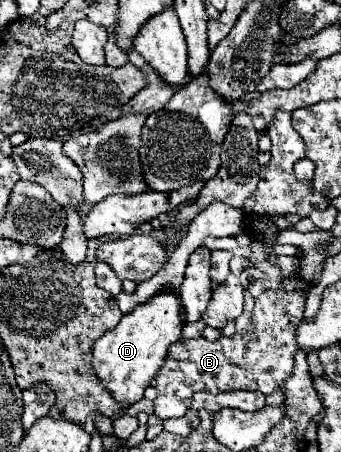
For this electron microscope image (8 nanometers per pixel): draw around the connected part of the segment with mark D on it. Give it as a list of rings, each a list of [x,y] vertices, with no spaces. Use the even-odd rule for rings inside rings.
[[[160,292],[146,304],[140,304],[130,314],[122,316],[116,328],[108,330],[94,342],[92,372],[96,378],[100,378],[100,382],[104,382],[104,388],[122,408],[132,406],[144,396],[144,388],[152,384],[160,366],[164,364],[168,346],[180,340],[182,320],[178,310],[178,298],[170,292]]]

